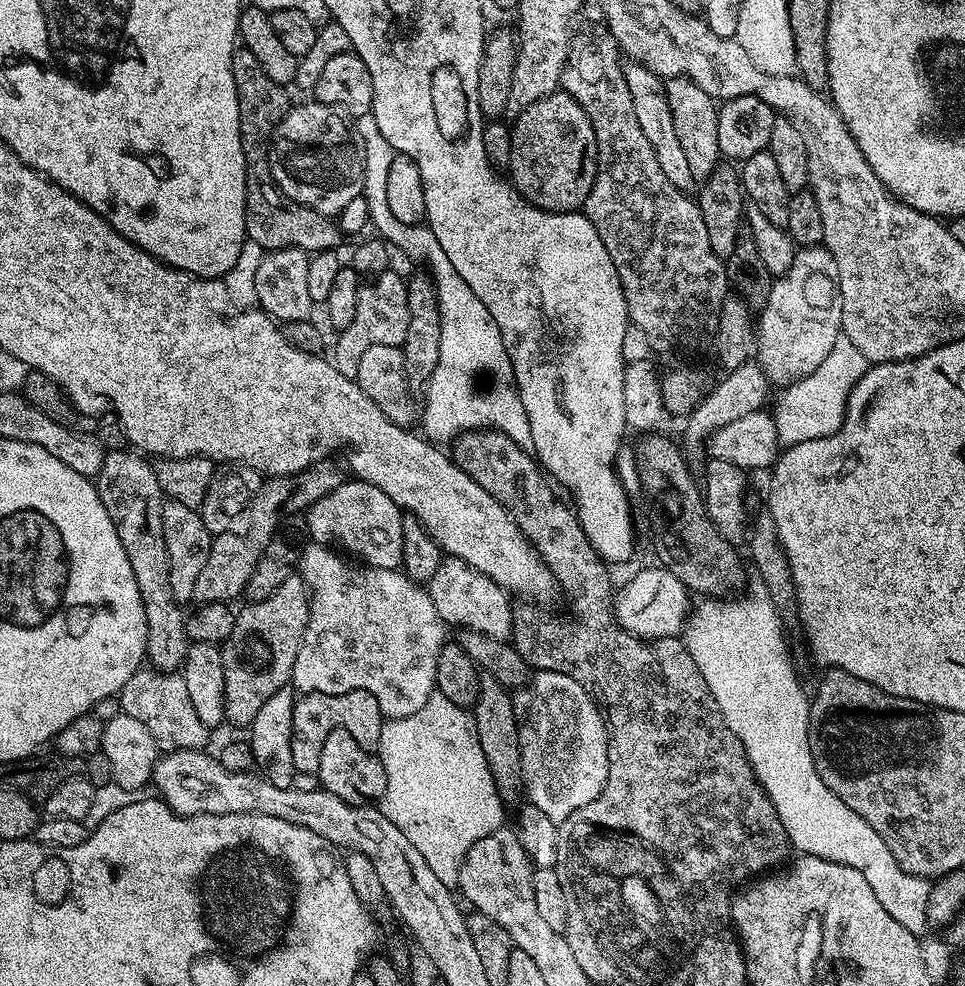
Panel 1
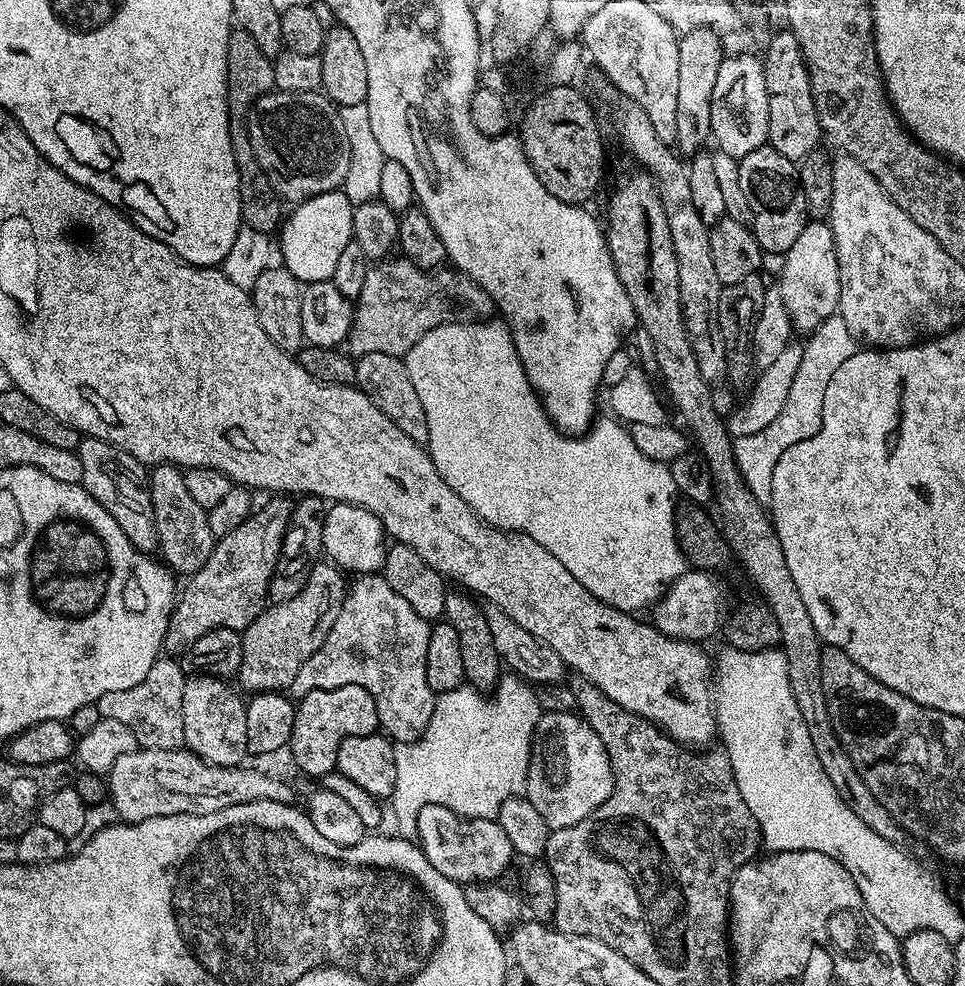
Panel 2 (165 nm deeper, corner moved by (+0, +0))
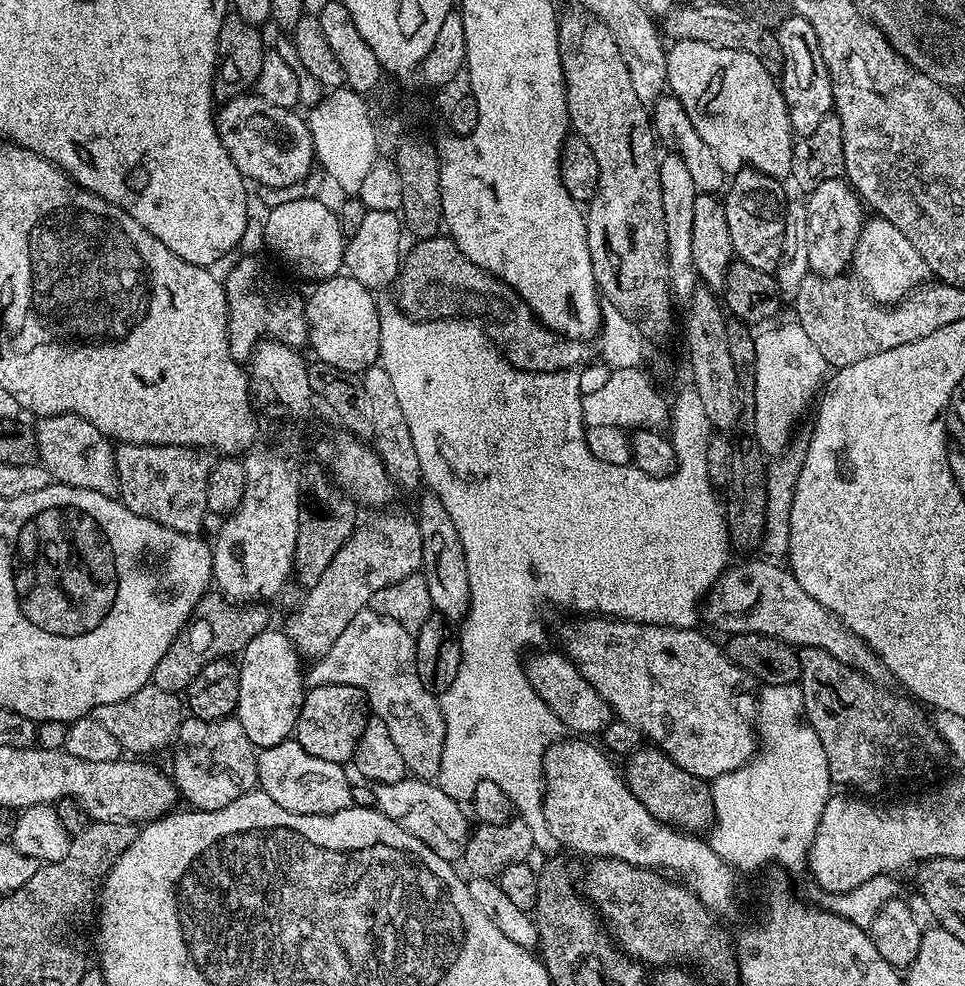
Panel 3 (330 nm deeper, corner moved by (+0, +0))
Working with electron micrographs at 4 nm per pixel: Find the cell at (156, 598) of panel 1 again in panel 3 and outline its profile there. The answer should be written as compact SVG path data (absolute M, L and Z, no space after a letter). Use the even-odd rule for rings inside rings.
M67 412L61 416L45 416L35 425L39 463L57 484L94 490L103 496L115 497L120 490L116 469L116 448L109 437L103 436L86 418Z

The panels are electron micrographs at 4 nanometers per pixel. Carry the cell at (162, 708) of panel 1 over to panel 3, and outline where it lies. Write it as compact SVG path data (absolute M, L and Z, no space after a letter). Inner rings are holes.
M150 682L145 684L130 698L113 704L98 706L90 715L102 722L114 738L118 738L121 749L128 754L144 754L140 752L156 752L173 743L176 738L176 731L180 729L182 719L182 700L175 692L167 692Z

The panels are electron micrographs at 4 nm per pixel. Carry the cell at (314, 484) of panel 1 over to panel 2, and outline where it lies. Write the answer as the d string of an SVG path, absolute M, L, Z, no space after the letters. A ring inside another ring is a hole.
M272 496L267 500L269 501L261 512L259 509L255 514L249 516L246 522L242 522L242 525L238 526L236 530L217 539L206 566L202 566L202 570L198 570L185 583L188 585L182 588L175 601L174 611L170 614L164 635L163 651L169 657L179 657L187 648L194 646L194 642L198 642L198 638L202 638L202 634L206 634L210 630L229 628L243 633L244 629L250 626L250 622L254 622L254 618L258 618L258 614L264 612L266 607L264 599L268 595L268 579L276 569L276 559L280 557L284 533L288 529L294 507L293 501L286 496Z

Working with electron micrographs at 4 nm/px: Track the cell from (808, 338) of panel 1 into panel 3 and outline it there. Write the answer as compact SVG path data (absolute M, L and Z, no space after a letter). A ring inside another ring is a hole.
M847 179L827 180L807 193L810 269L815 275L836 278L851 265L854 246L864 228L866 208Z

